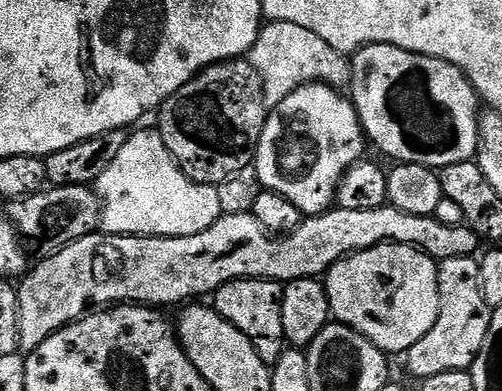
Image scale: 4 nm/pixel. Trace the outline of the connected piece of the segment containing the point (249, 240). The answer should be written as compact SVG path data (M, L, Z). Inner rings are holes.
M335 206L332 207L331 211L323 213L321 216L309 216L304 219L304 222L301 226L297 226L297 230L293 230L293 234L291 236L285 236L282 238L276 238L271 235L271 233L266 232L265 229L261 226L261 222L257 222L257 218L251 215L250 212L246 212L245 214L229 214L228 216L222 215L219 217L219 221L214 224L212 228L209 230L205 230L201 234L197 234L196 236L108 236L106 234L92 234L90 236L86 236L85 238L81 238L77 242L73 242L69 246L65 246L59 252L53 252L42 257L43 261L40 262L39 265L32 267L30 271L26 273L22 277L21 283L18 285L17 291L19 293L19 352L23 354L29 354L33 350L37 350L37 346L41 346L41 342L45 342L52 336L55 332L60 332L61 329L65 327L67 324L73 324L77 320L83 319L84 316L88 315L89 309L95 310L102 310L108 306L118 306L120 304L141 304L144 306L163 306L159 304L179 304L182 305L184 302L182 300L187 300L190 296L207 296L210 297L218 288L220 288L223 284L228 284L229 282L233 282L234 280L277 280L280 282L290 282L292 280L300 280L301 278L309 278L310 276L319 278L322 277L324 274L332 268L338 260L344 260L346 256L352 256L355 252L360 252L361 250L369 250L373 246L377 246L378 244L412 244L415 248L420 248L425 255L431 257L432 260L438 262L440 260L448 260L449 258L465 258L466 256L475 256L476 253L480 251L481 248L481 241L479 235L473 231L473 229L464 226L463 224L458 224L457 226L445 226L441 223L440 220L435 219L434 216L418 216L417 214L405 214L405 210L397 210L396 208L392 208L390 206L386 208L378 208L377 210L349 210L348 208L344 208L342 206Z

